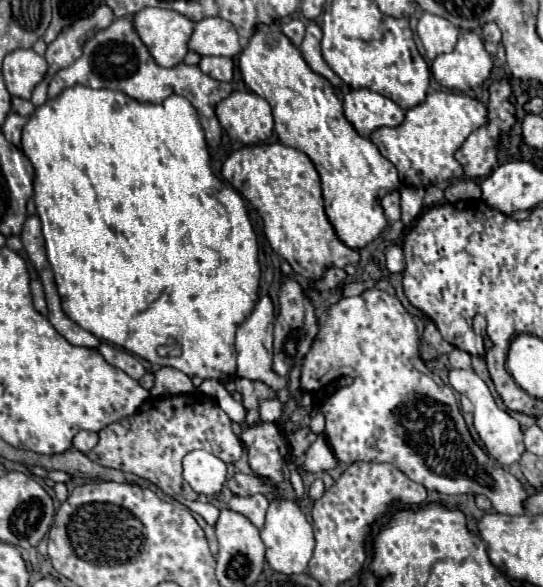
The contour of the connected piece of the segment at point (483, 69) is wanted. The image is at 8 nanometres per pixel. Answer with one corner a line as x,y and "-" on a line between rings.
462,32
452,52
440,54
432,62
432,74
438,84
460,92
482,86
492,70
492,58
476,32

